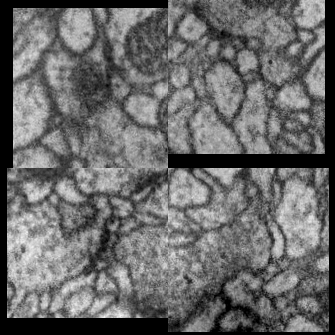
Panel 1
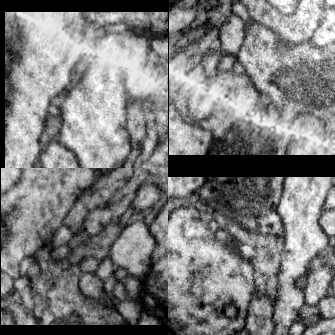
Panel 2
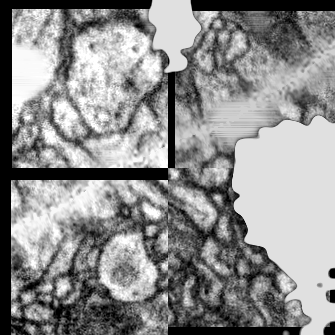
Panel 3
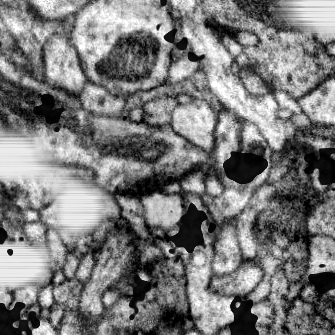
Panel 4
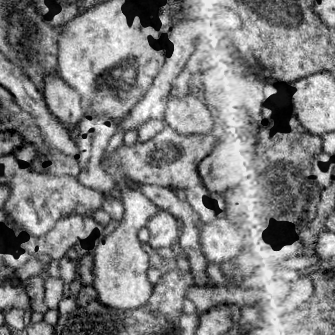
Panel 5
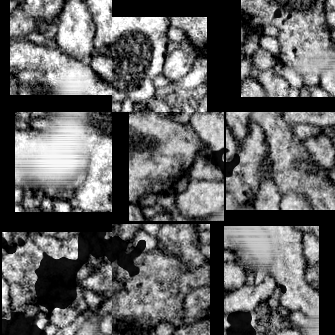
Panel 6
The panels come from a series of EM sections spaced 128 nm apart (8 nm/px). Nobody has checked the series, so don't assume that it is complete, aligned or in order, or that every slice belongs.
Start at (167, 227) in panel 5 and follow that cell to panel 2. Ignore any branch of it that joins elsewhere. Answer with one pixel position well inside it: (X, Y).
(133, 250)

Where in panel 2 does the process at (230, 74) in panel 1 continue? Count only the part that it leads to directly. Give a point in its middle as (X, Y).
(196, 276)

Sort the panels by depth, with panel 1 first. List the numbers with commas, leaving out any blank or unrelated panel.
1, 6, 4, 5, 3, 2

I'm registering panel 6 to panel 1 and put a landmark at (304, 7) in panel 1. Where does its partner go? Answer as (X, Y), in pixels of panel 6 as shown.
(332, 6)

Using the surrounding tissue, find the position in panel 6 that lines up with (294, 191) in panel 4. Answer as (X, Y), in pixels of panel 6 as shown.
(296, 177)

